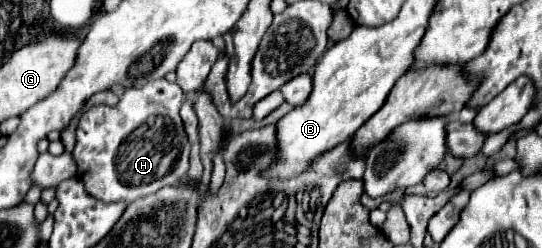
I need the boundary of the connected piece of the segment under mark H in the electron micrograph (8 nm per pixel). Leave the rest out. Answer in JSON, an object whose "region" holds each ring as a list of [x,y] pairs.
{"region":[[[166,79],[126,89],[116,107],[96,105],[82,113],[76,131],[74,159],[86,191],[102,201],[134,201],[166,185],[182,181],[188,173],[190,143],[178,115],[184,91]]]}

